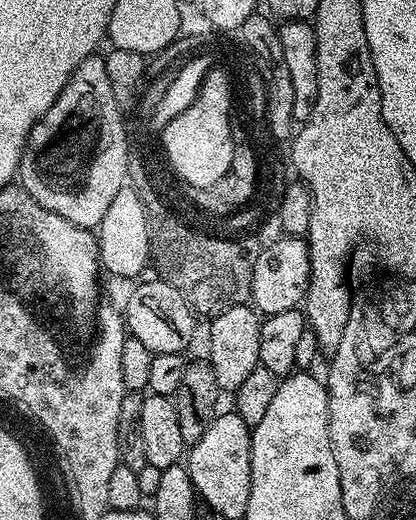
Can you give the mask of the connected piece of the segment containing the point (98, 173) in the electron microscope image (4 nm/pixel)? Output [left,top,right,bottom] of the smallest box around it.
[18,54,128,230]

